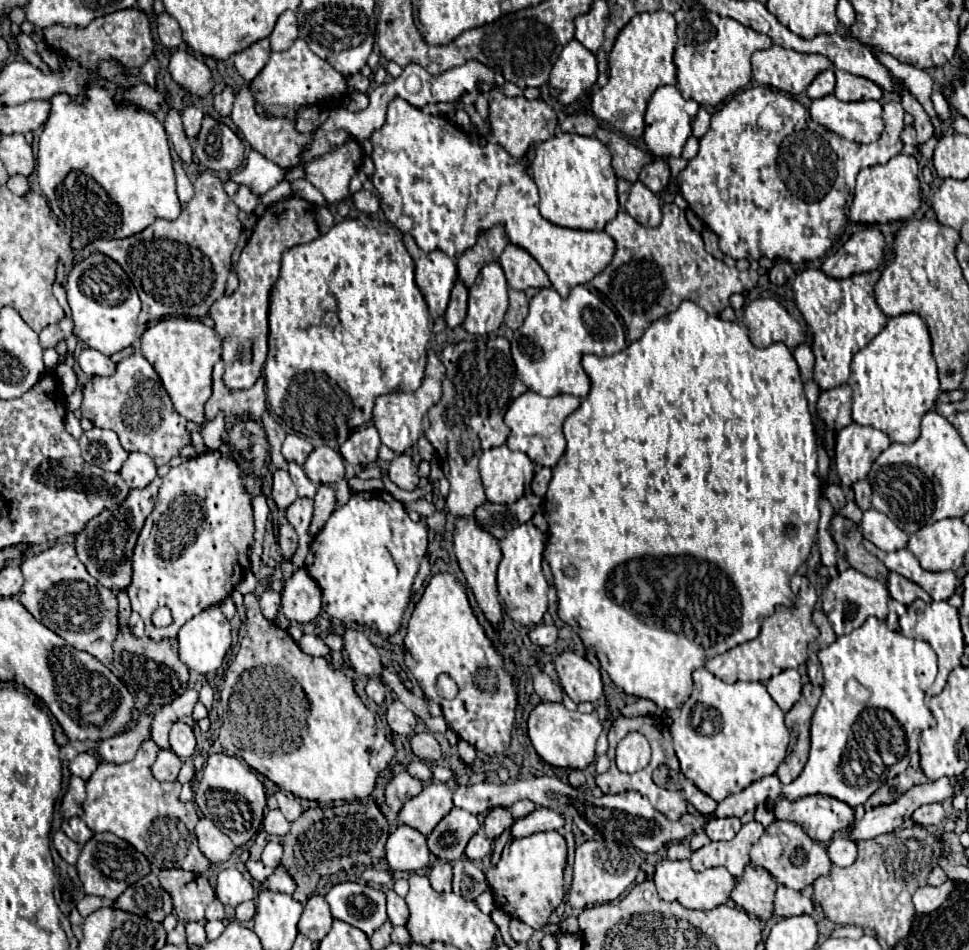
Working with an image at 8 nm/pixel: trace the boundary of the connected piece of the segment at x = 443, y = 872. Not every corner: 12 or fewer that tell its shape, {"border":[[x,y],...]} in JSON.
{"border":[[436,863],[430,869],[434,891],[452,891],[452,865]]}

